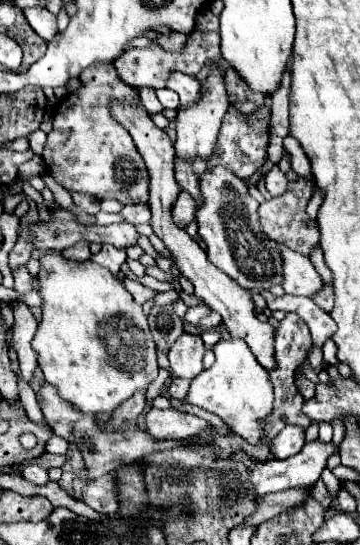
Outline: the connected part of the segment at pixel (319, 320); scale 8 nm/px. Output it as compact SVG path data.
M262 291L262 295L268 301L270 311L282 309L282 311L294 311L296 315L300 315L308 323L314 347L322 347L326 339L334 335L336 331L334 319L326 311L322 311L310 297L294 297L294 295L276 297L270 291Z

